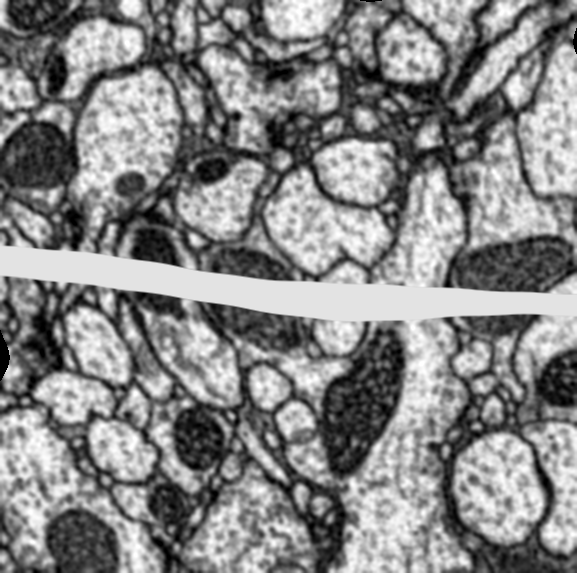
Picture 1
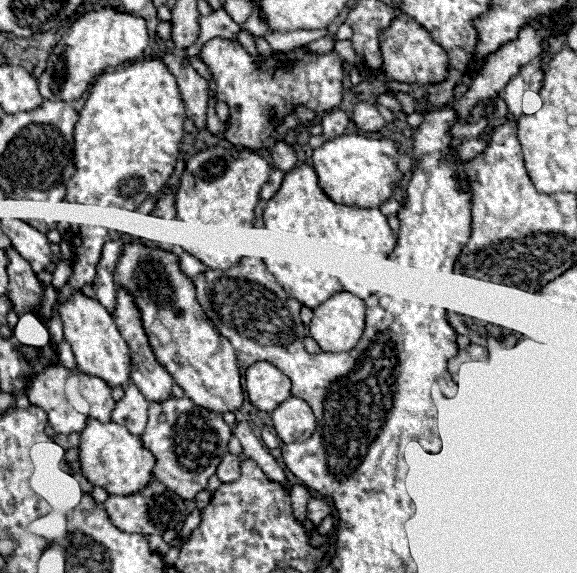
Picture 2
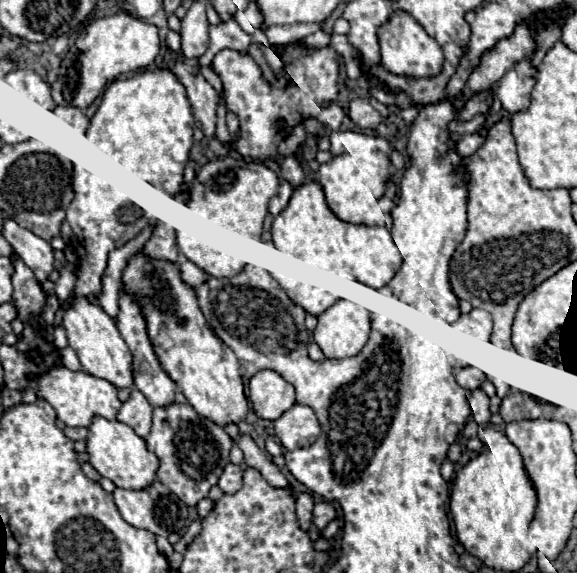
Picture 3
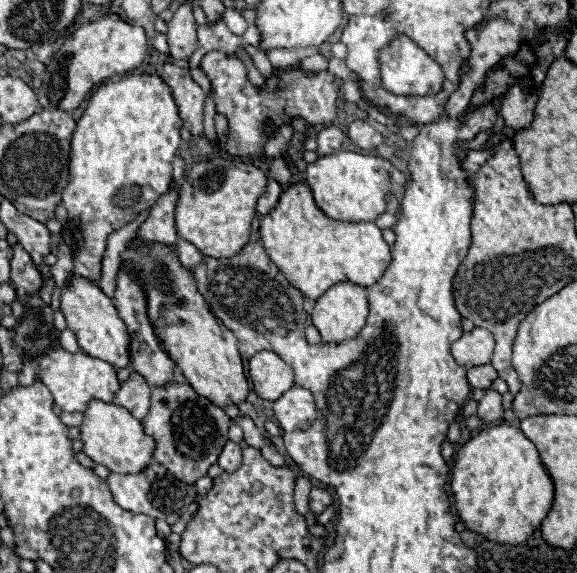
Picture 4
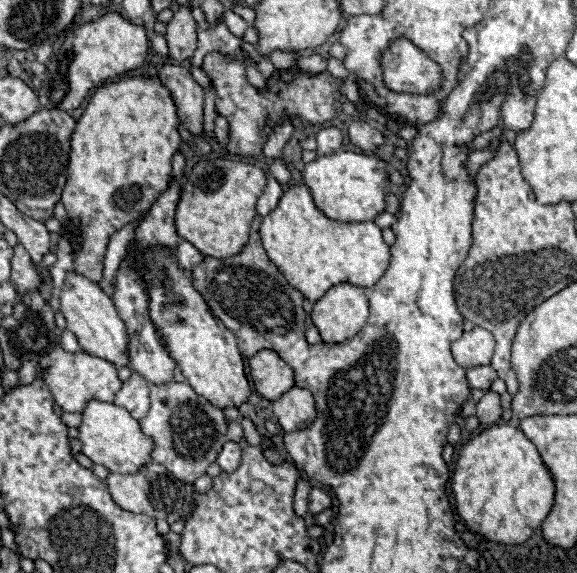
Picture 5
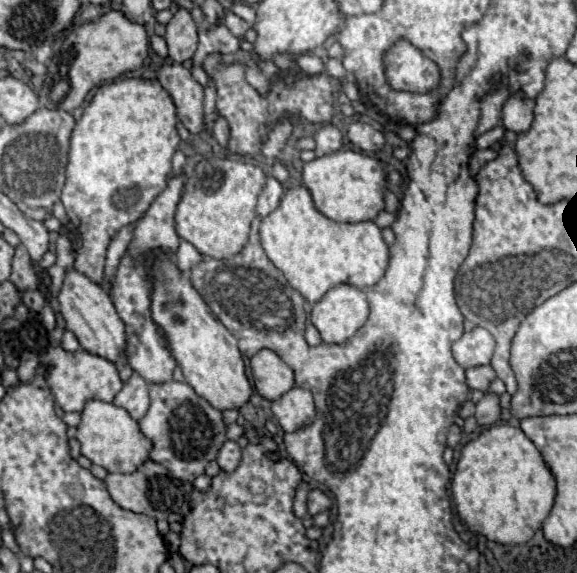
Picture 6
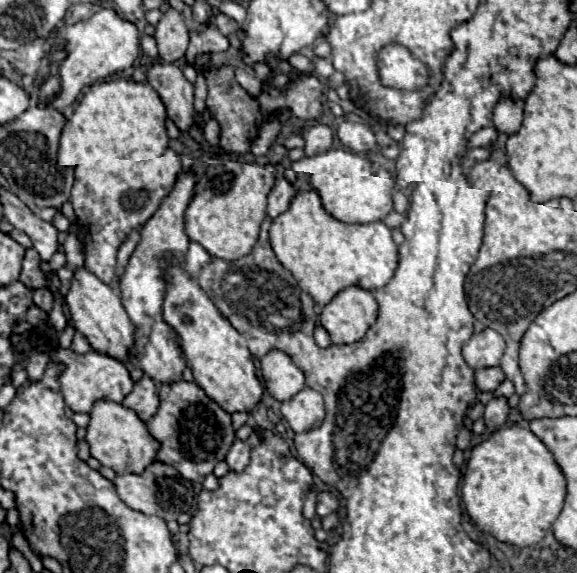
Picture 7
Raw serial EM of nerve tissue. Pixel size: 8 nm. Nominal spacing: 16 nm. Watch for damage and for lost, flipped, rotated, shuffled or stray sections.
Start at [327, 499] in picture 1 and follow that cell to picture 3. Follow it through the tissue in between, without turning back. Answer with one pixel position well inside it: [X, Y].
[323, 515]

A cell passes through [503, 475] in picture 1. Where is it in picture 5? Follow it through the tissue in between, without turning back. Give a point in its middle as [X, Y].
[503, 487]

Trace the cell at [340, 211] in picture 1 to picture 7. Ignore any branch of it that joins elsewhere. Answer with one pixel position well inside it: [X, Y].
[325, 256]

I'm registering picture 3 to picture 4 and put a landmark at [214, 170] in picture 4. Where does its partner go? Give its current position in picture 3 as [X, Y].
[226, 170]

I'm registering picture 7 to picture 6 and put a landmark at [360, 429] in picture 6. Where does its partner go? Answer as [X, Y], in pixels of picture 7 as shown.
[370, 430]

